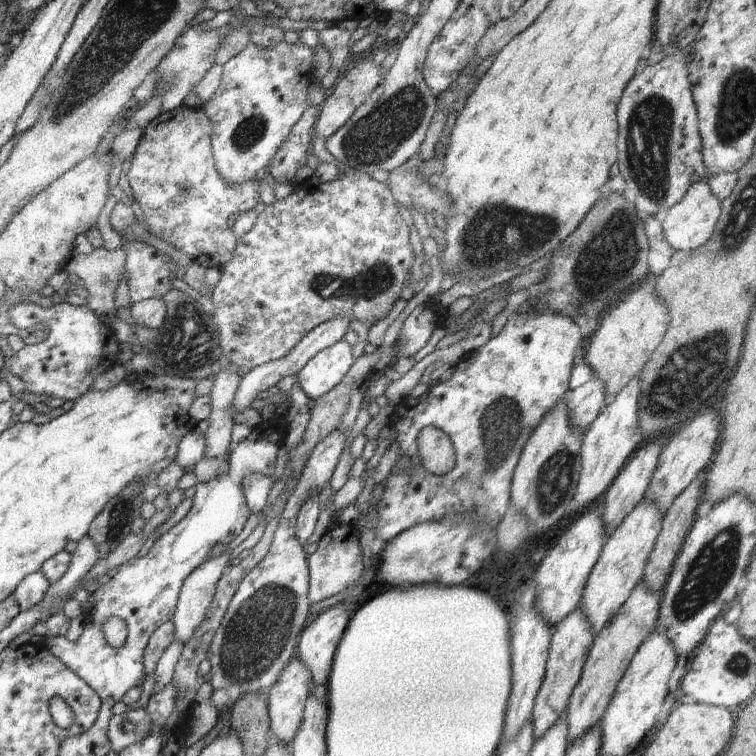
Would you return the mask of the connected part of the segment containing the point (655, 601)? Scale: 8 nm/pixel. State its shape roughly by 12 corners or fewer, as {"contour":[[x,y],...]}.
{"contour":[[640,579],[596,634],[568,703],[568,746],[602,720],[656,628]]}

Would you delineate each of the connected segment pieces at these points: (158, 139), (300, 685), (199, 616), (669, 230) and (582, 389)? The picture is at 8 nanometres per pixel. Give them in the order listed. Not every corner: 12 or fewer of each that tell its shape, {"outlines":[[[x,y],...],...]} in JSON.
{"outlines":[[[182,104],[143,130],[127,175],[148,232],[205,268],[259,179],[226,184],[210,119]],[[290,659],[267,696],[270,735],[298,734],[312,682]],[[231,549],[200,564],[180,590],[172,619],[186,644],[206,618]],[[706,180],[660,216],[664,238],[689,251],[712,238],[721,201]],[[595,374],[564,397],[570,424],[582,432],[609,401]]]}

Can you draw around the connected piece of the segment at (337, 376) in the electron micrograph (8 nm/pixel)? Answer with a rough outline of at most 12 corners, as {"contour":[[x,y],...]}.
{"contour":[[344,339],[321,350],[296,375],[314,402],[355,358]]}

